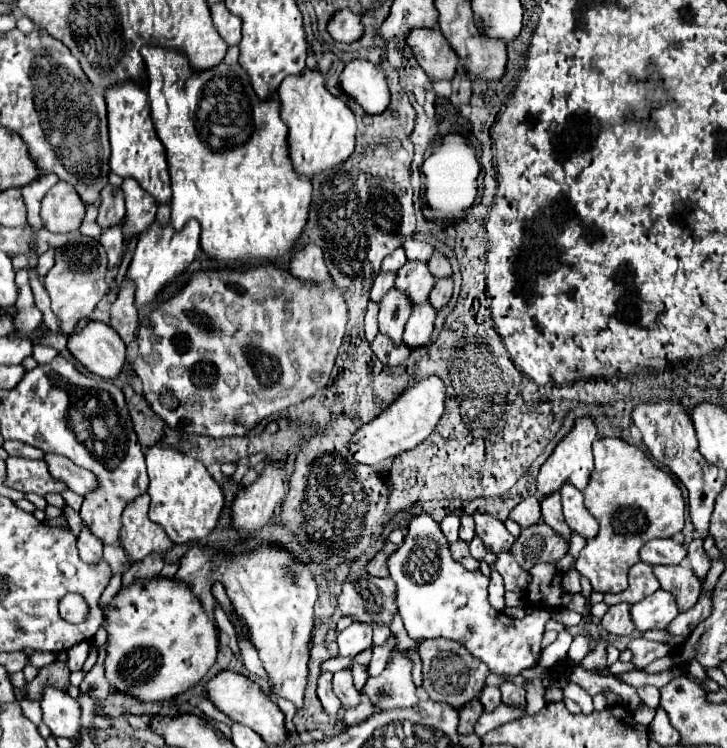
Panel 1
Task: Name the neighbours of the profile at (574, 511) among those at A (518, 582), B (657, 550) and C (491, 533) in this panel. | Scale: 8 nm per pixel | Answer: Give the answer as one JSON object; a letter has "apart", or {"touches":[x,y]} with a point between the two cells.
{"A":"apart","B":"apart","C":"apart"}

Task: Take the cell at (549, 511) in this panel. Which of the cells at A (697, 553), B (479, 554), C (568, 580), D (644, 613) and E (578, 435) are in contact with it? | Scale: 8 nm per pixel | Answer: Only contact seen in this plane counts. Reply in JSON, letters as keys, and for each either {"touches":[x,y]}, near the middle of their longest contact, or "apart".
{"A":"apart","B":"apart","C":"apart","D":"apart","E":{"touches":[549,496]}}

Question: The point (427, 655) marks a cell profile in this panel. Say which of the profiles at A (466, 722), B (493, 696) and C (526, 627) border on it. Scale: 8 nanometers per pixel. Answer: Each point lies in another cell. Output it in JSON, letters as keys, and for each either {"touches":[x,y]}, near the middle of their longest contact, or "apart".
{"A":{"touches":[467,703]},"B":{"touches":[481,693]},"C":{"touches":[462,645]}}

